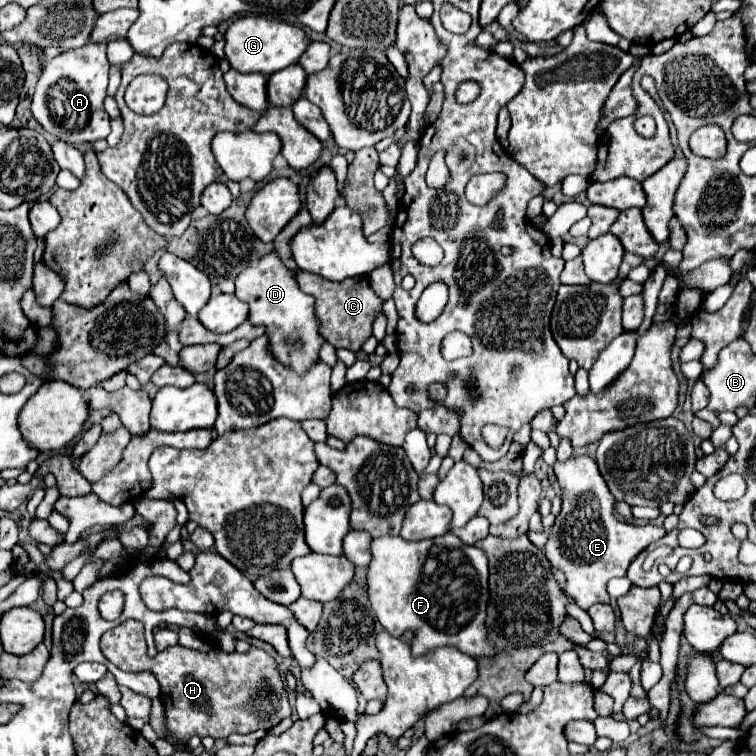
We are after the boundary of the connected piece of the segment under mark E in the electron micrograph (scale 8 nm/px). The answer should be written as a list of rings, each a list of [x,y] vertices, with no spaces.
[[[587,455],[557,461],[553,465],[557,481],[561,485],[563,507],[549,531],[545,555],[551,565],[565,573],[565,593],[581,607],[589,609],[595,603],[609,603],[607,581],[613,577],[625,577],[629,563],[653,541],[665,535],[663,527],[653,523],[629,525],[613,515],[613,495],[609,493],[595,461]]]

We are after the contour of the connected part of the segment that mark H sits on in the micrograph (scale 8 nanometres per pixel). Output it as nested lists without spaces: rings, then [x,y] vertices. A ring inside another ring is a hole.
[[[125,621],[121,625],[117,625],[115,629],[107,631],[101,637],[101,651],[107,659],[126,672],[142,672],[149,671],[153,675],[157,675],[157,681],[161,685],[161,701],[167,707],[167,727],[173,739],[177,741],[189,741],[193,735],[199,737],[229,737],[231,733],[251,733],[257,729],[271,729],[275,727],[281,719],[291,717],[291,705],[287,701],[287,691],[283,685],[283,677],[279,671],[279,663],[265,653],[263,649],[251,647],[247,653],[225,653],[223,649],[211,649],[209,653],[201,653],[195,649],[187,649],[181,645],[173,645],[167,647],[163,651],[159,651],[155,657],[150,658],[147,655],[147,645],[145,645],[145,635],[143,635],[143,625],[139,621]],[[265,689],[265,719],[259,719],[253,711],[255,705],[255,697]]]

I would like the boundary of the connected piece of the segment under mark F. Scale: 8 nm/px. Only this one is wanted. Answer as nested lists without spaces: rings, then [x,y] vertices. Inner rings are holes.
[[[447,531],[445,535],[435,539],[423,539],[411,543],[399,535],[377,537],[371,541],[371,555],[373,559],[367,569],[367,593],[371,607],[379,623],[393,637],[401,637],[401,633],[407,629],[415,633],[413,655],[421,655],[429,649],[443,645],[455,645],[471,657],[491,657],[495,653],[493,645],[489,645],[487,641],[487,627],[485,627],[489,571],[487,571],[487,557],[481,549],[465,545],[459,537]]]

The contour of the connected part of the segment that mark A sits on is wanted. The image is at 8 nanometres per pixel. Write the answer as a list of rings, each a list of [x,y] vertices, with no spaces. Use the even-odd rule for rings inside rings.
[[[87,43],[85,47],[65,51],[47,61],[33,95],[33,117],[47,133],[59,141],[65,141],[67,145],[95,143],[105,139],[109,135],[109,115],[103,107],[107,97],[107,73],[109,61],[103,43]]]

